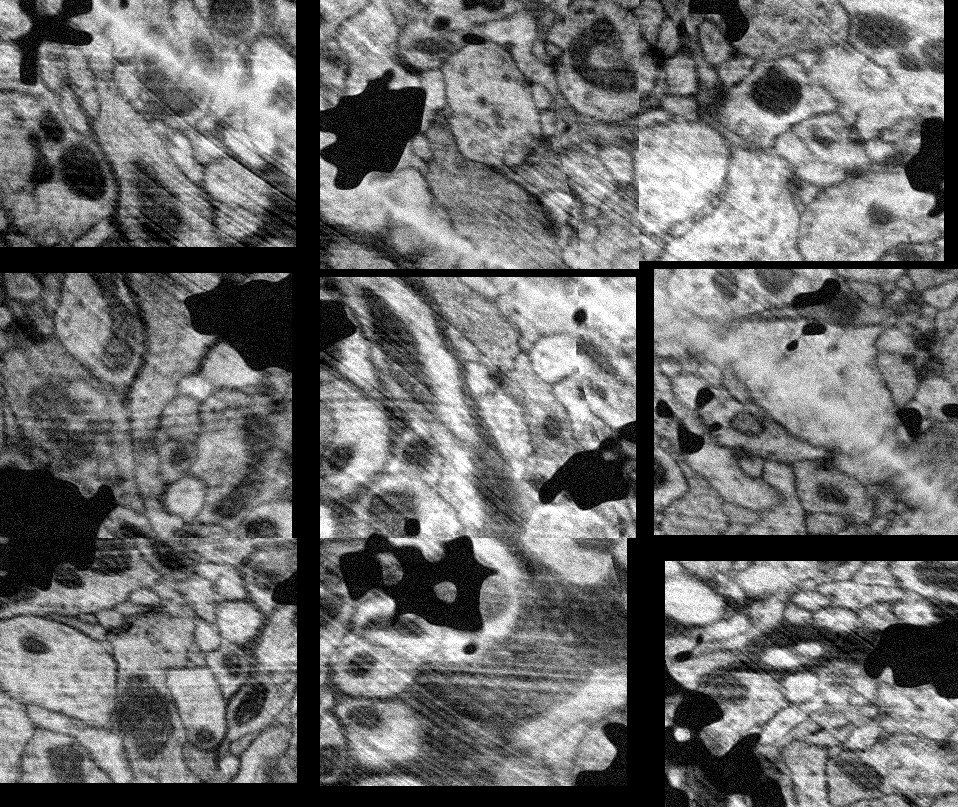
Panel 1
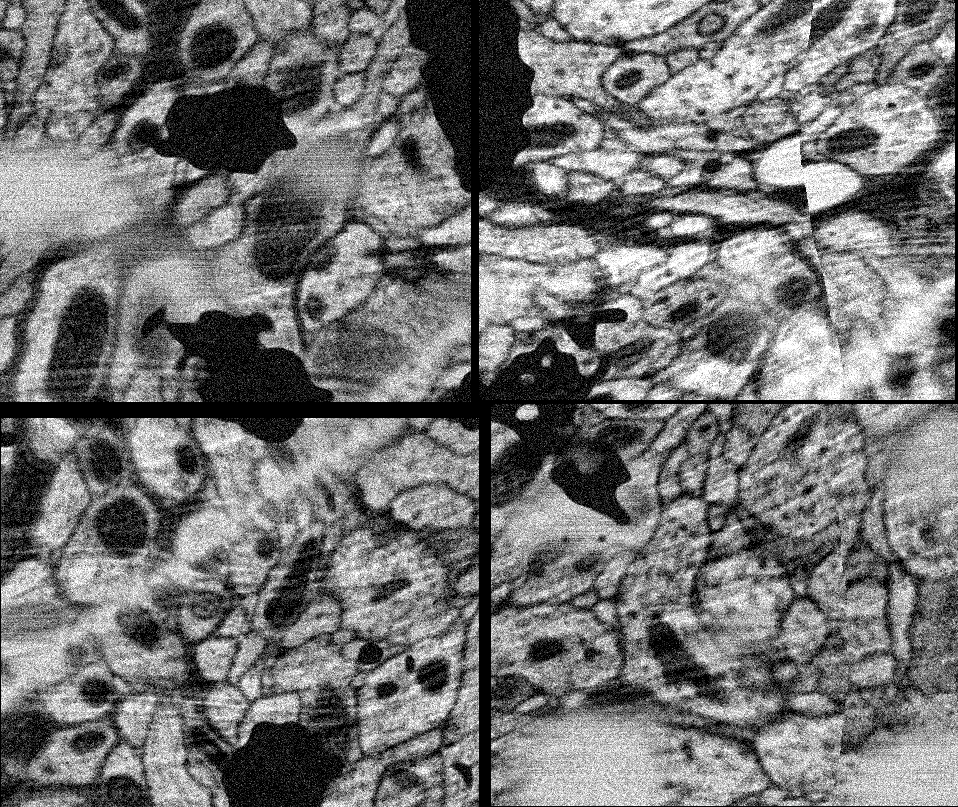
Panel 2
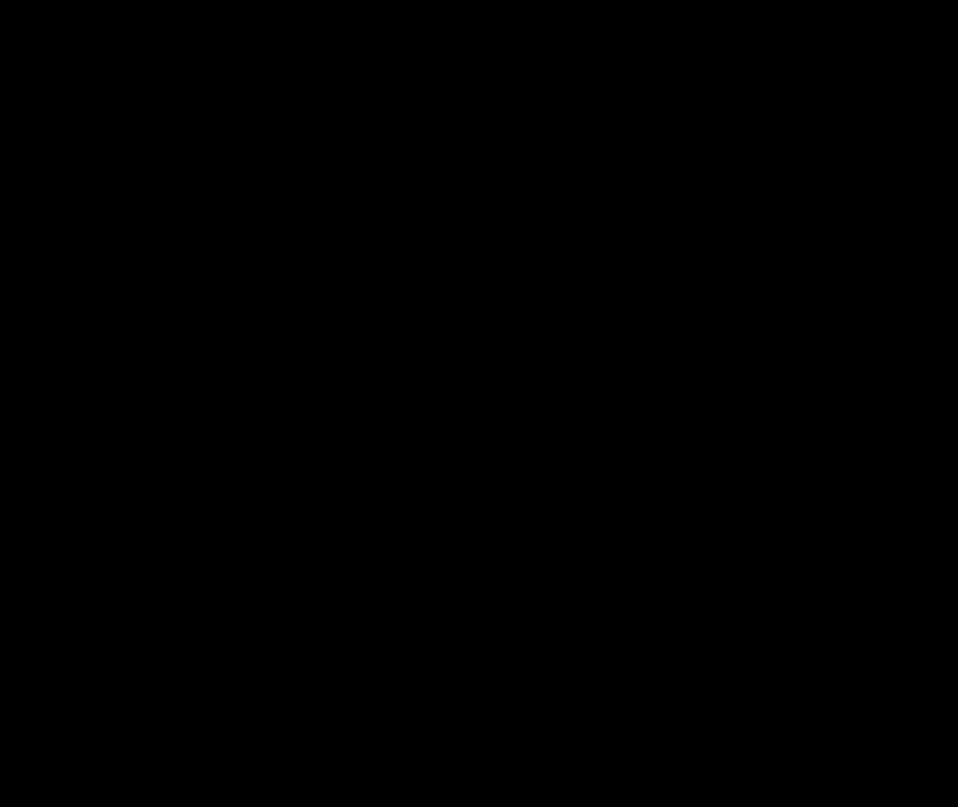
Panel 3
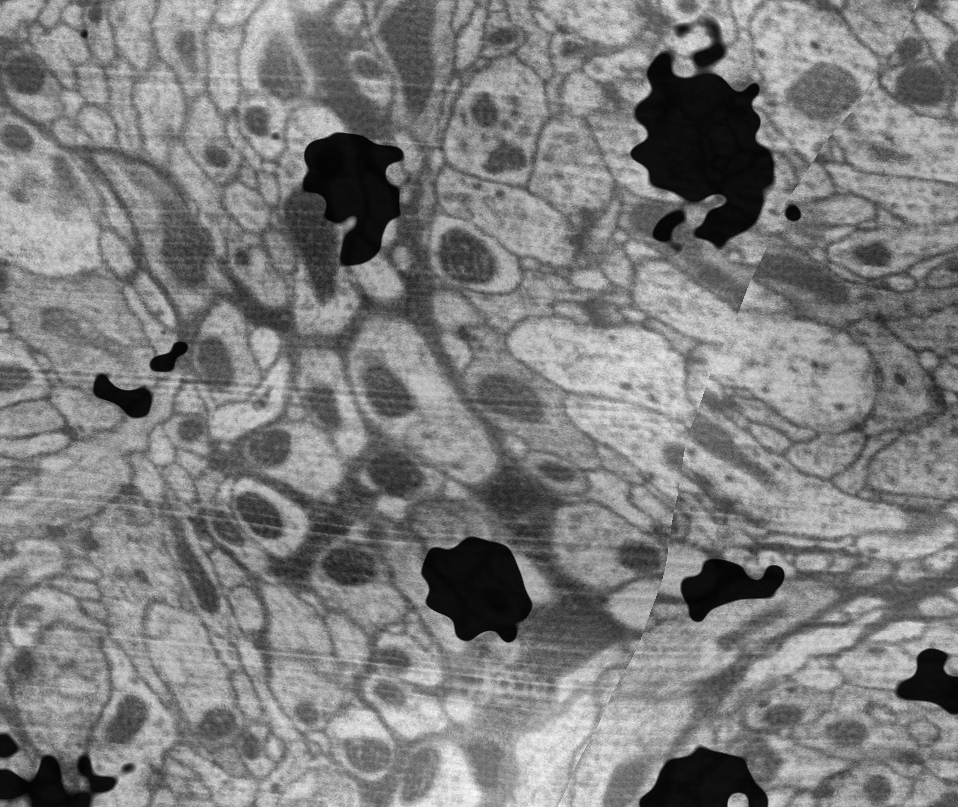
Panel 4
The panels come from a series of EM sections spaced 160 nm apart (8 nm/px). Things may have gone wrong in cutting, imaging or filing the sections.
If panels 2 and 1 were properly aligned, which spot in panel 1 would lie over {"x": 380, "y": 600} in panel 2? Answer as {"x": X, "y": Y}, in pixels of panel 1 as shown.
{"x": 64, "y": 570}

